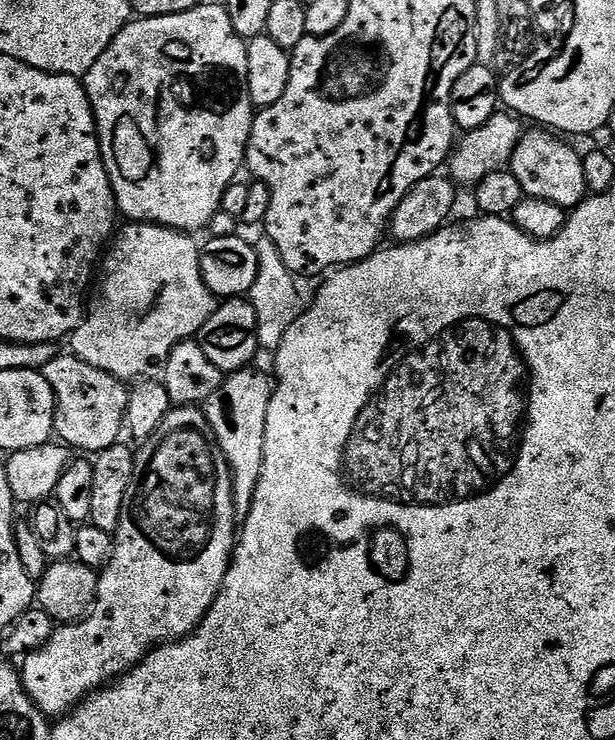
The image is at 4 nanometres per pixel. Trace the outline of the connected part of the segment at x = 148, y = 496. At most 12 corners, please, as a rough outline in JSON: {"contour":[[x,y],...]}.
{"contour":[[203,411],[135,453],[84,619],[23,657],[49,718],[193,632],[238,539]]}

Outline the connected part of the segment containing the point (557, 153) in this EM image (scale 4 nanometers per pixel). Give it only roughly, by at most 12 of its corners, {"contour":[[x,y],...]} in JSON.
{"contour":[[525,131],[510,161],[525,197],[576,208],[589,195],[581,153]]}

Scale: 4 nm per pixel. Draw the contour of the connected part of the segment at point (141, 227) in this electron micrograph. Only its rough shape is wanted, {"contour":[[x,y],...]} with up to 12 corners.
{"contour":[[128,222],[71,355],[163,373],[213,310],[191,235]]}

